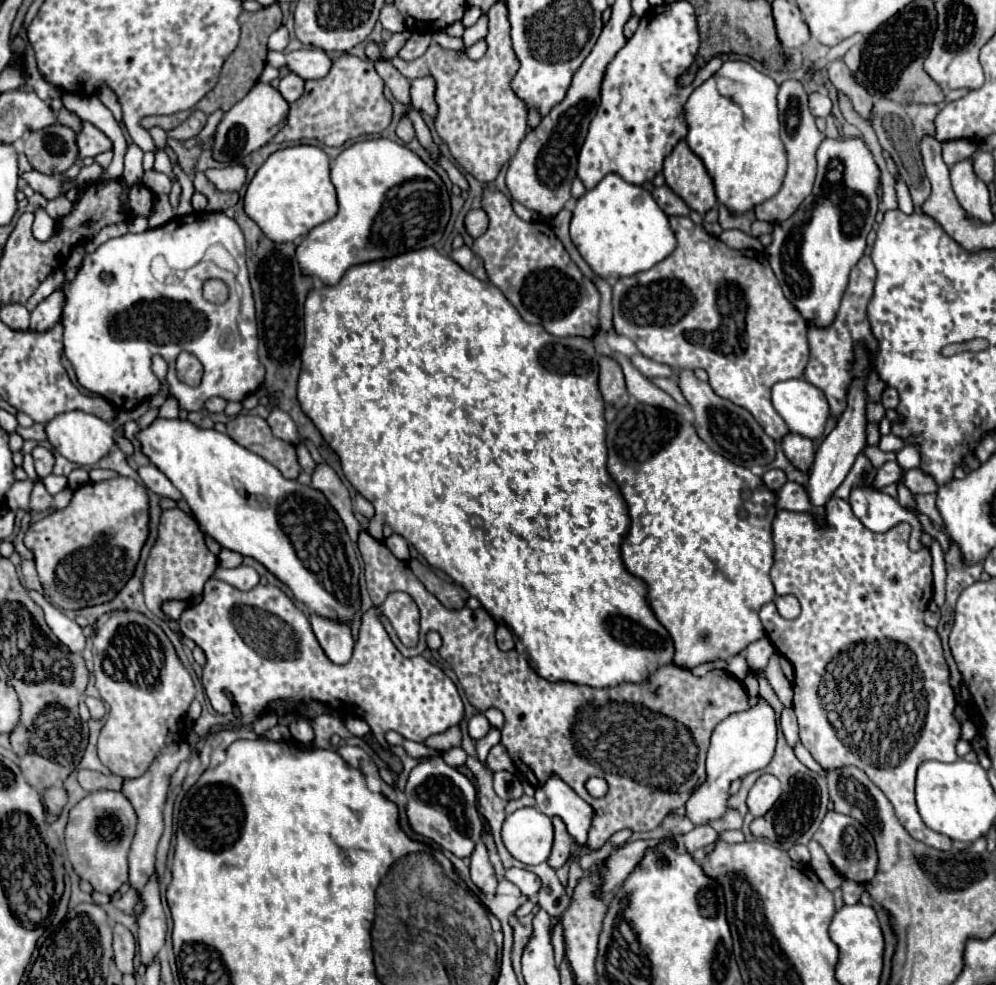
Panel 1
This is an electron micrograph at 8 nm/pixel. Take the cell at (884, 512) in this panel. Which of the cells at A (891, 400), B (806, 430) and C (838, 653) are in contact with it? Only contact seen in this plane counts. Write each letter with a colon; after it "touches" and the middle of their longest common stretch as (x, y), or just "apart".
A: apart
B: apart
C: touches (887, 530)

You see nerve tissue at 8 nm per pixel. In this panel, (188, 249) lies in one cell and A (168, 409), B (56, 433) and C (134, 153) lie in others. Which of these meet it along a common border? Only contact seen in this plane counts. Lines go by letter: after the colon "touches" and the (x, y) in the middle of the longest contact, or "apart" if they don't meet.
A: touches (177, 400)
B: touches (135, 407)
C: apart

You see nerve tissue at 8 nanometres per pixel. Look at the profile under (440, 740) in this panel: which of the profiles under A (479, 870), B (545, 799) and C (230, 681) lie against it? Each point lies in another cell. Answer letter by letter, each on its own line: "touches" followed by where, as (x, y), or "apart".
A: apart
B: apart
C: touches (440, 732)

